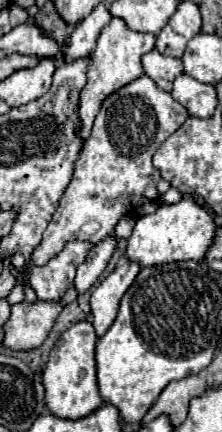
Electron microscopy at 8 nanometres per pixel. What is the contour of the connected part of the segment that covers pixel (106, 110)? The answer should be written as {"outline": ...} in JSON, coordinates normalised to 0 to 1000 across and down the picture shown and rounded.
{"outline":[[[658,174],[486,220],[459,234],[414,308],[342,373],[333,410],[288,442],[216,530],[198,535],[180,572],[144,586],[99,637],[126,637],[126,613],[216,609],[216,595],[243,595],[306,558],[378,553],[441,563],[505,549],[541,502],[667,465],[694,465],[712,456],[703,424],[721,419],[721,396],[694,391],[685,363],[838,275],[847,257],[784,234],[757,211],[712,206]]]}

